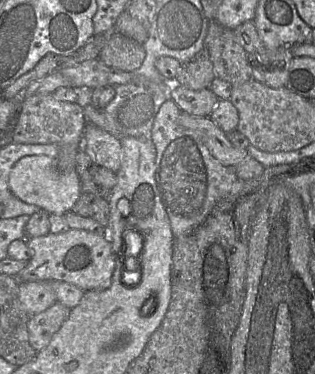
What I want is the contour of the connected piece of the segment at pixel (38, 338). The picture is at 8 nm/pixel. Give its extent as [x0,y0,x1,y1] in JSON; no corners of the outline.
[27,302,70,352]

